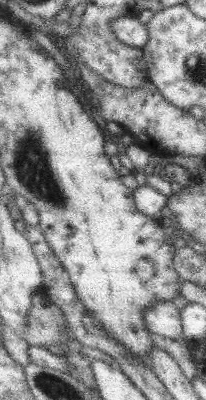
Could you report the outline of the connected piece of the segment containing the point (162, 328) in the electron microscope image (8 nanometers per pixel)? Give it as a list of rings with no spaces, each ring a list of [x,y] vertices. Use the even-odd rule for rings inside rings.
[[[160,301],[146,308],[143,320],[152,334],[171,339],[184,339],[180,310],[172,301]]]

